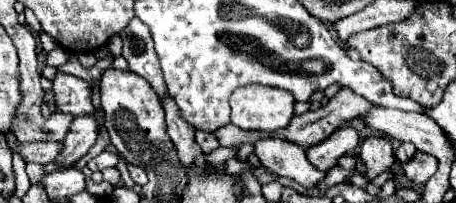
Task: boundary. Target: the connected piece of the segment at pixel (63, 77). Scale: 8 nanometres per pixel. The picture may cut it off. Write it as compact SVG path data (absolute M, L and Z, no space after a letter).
M59 72L53 80L53 92L55 92L55 102L59 112L69 112L73 116L93 114L91 88L85 80L73 74Z

